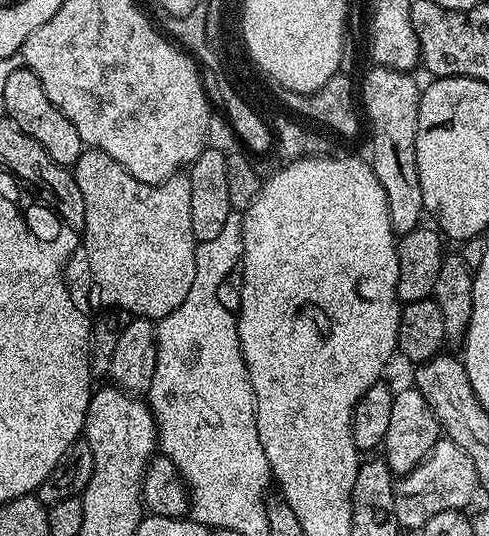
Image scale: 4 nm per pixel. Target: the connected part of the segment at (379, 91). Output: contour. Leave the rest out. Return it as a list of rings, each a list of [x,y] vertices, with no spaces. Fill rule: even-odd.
[[[370,66],[370,71],[359,81],[359,103],[363,108],[364,118],[369,118],[369,131],[373,134],[373,159],[371,166],[375,177],[379,177],[379,185],[383,185],[383,193],[387,197],[387,213],[391,217],[394,236],[400,237],[411,233],[422,226],[421,215],[426,214],[423,205],[423,189],[419,189],[419,169],[415,165],[415,133],[419,129],[419,101],[422,88],[417,87],[414,77],[408,71],[396,71],[390,67]]]

